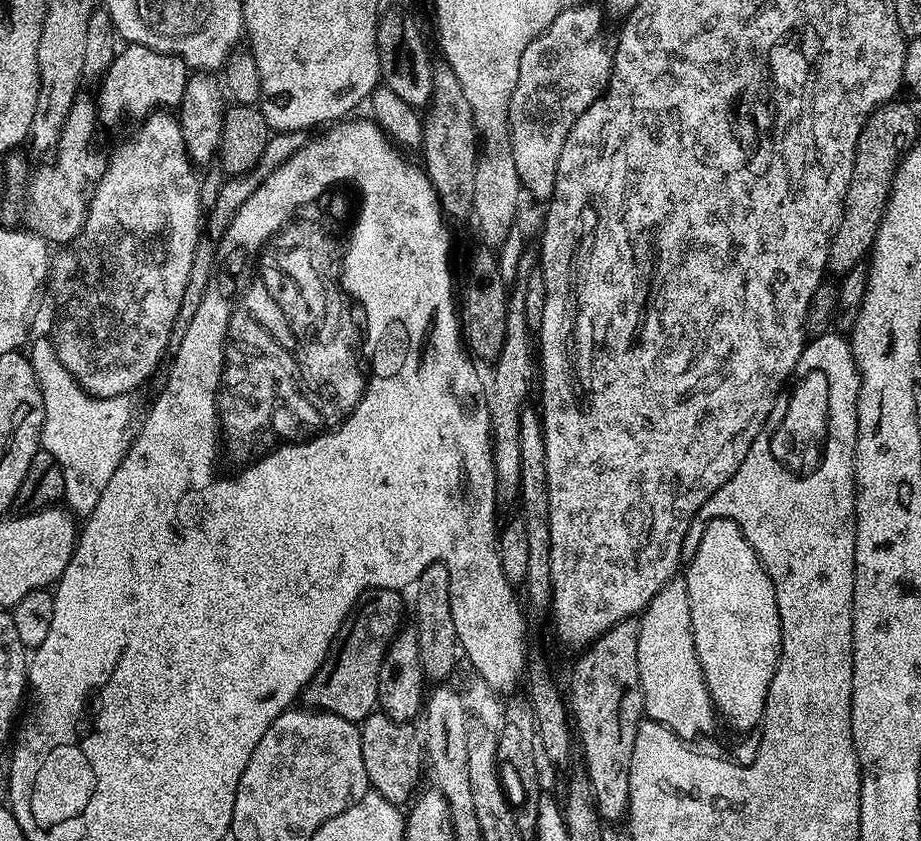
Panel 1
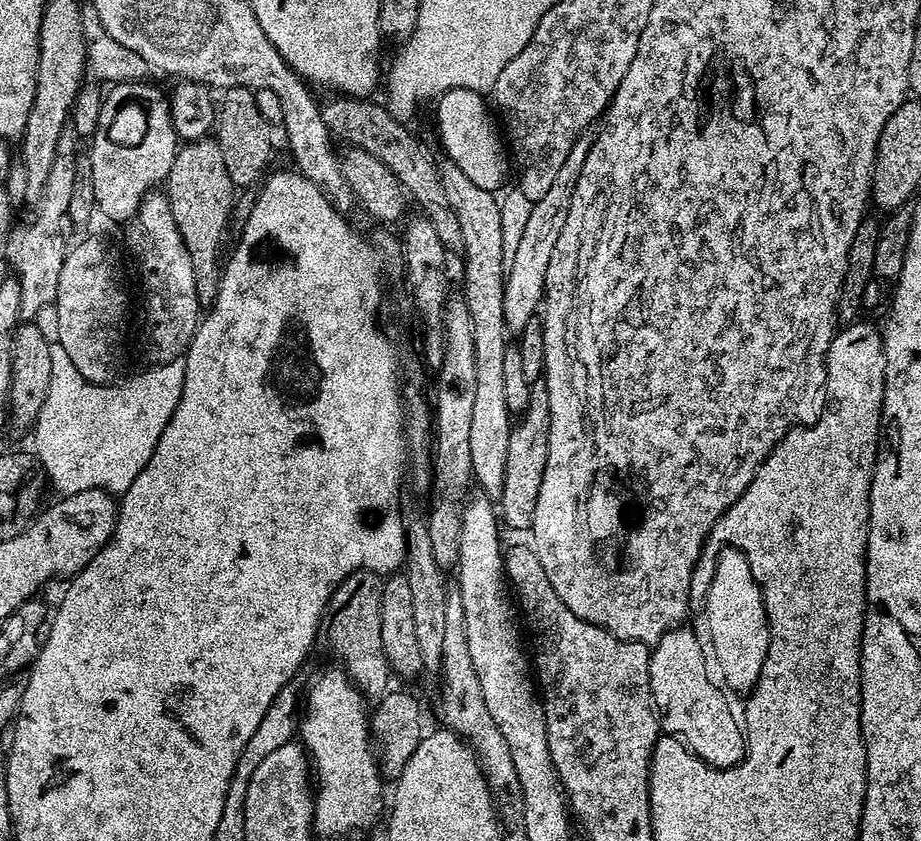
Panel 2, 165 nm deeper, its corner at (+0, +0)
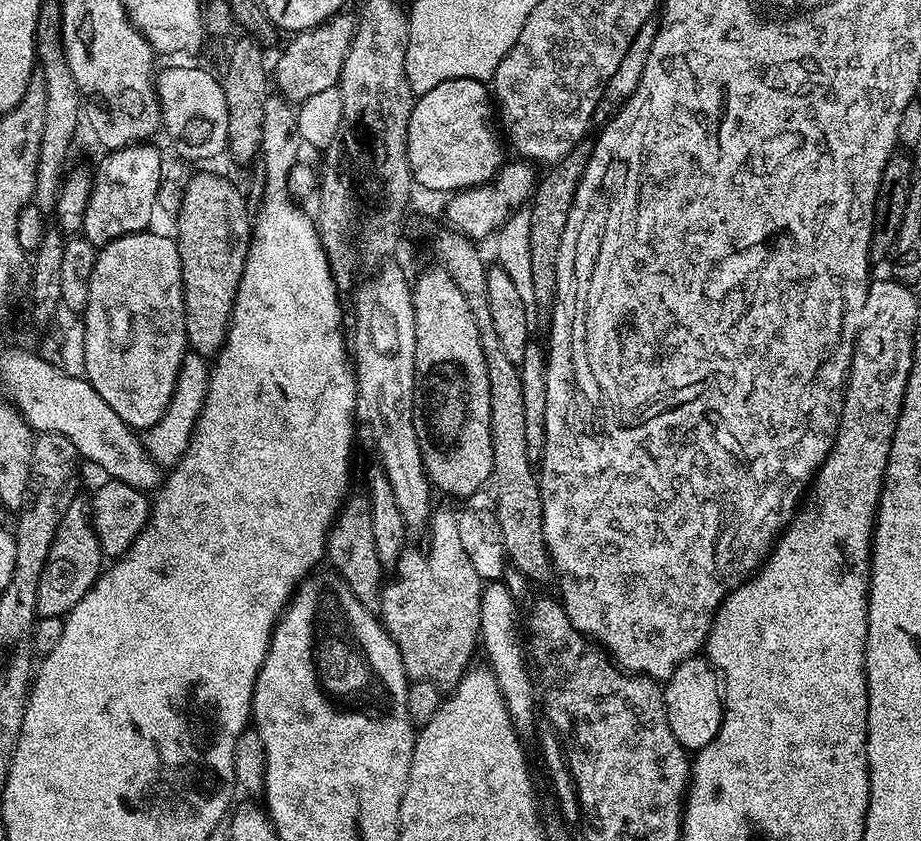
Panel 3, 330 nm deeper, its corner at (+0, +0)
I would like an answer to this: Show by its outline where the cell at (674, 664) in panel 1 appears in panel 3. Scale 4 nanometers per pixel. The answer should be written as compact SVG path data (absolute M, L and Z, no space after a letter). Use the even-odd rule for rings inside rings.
M703 655L691 656L682 662L670 674L663 685L664 705L670 722L670 730L674 730L674 738L685 750L698 750L710 742L718 734L724 717L724 701L722 699L722 684L718 673Z

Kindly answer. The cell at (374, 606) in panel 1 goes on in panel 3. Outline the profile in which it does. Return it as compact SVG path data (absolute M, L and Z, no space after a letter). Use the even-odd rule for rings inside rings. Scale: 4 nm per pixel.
M352 494L345 500L340 515L333 520L332 527L328 529L326 560L327 563L332 563L329 564L331 571L340 573L346 586L350 586L350 590L354 590L354 598L358 598L358 602L372 606L379 601L382 569L378 562L378 550L367 495Z

